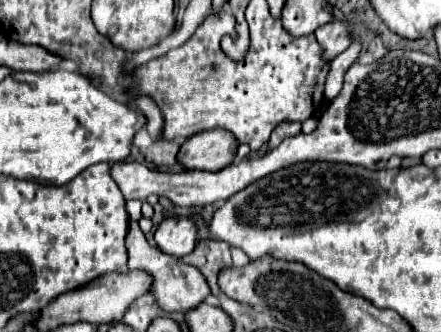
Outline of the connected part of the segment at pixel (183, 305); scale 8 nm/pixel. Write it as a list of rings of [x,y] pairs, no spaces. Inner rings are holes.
[[[130,221],[128,225],[128,235],[126,235],[126,249],[128,249],[128,269],[142,269],[152,277],[152,287],[150,293],[154,295],[156,305],[170,313],[170,311],[182,311],[186,313],[188,309],[194,309],[196,305],[202,303],[202,299],[210,293],[210,287],[204,279],[204,275],[192,267],[182,263],[178,257],[170,257],[166,253],[162,253],[158,247],[148,245],[144,233],[138,227],[138,221]]]

